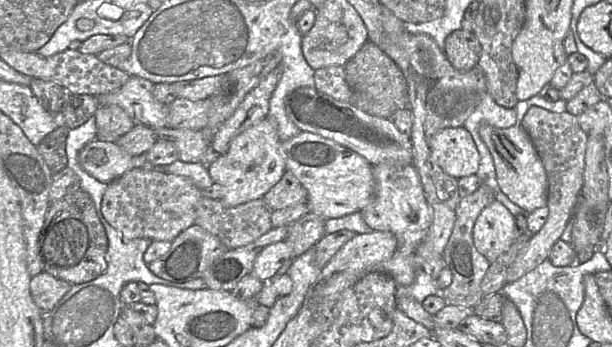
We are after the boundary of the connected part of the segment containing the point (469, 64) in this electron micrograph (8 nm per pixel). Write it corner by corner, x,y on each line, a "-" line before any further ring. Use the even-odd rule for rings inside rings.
460,28
446,37
444,53
456,70
467,72
478,66
481,45
473,31

